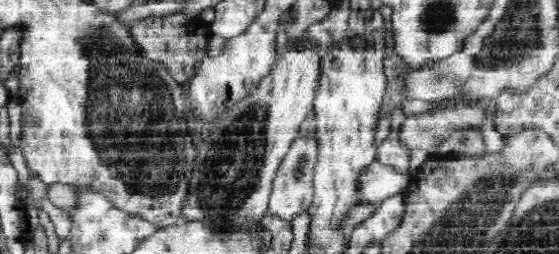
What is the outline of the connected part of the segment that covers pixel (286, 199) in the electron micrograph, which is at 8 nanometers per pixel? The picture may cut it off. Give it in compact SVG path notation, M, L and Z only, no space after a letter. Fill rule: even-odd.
M315 131L307 136L298 135L280 163L273 182L268 212L282 220L294 220L298 214L307 210L313 201L315 190L312 188L314 167L318 158L318 141Z

